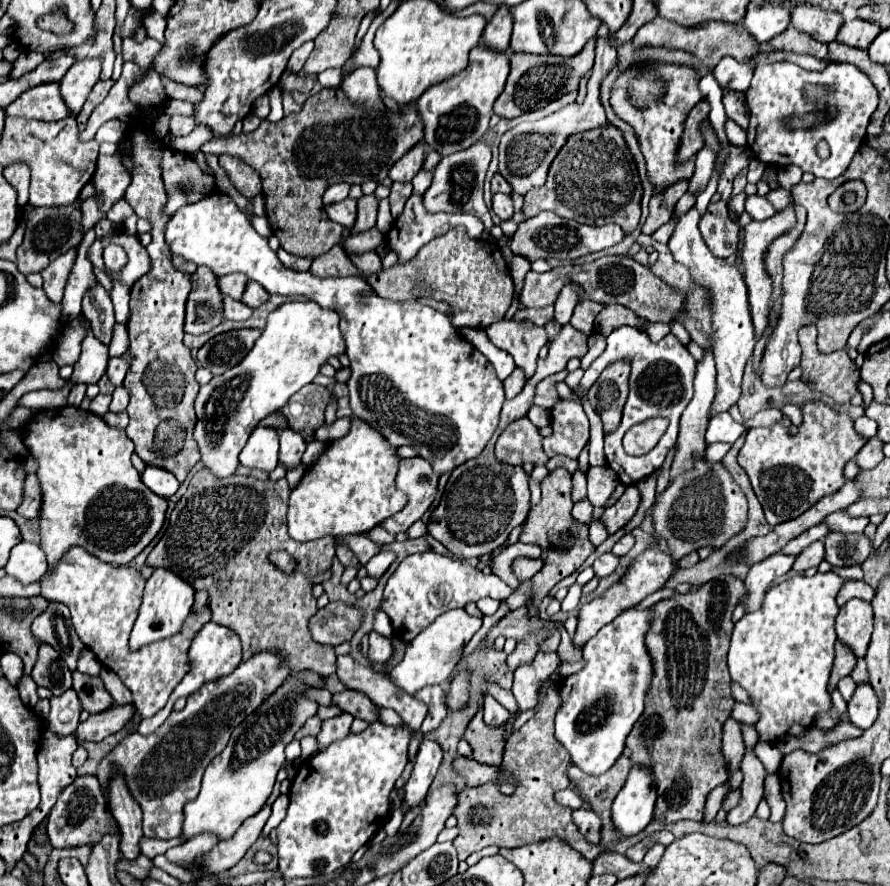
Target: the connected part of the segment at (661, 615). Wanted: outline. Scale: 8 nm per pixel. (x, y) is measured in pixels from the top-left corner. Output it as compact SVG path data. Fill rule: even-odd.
M726 575L724 579L714 579L700 585L696 591L686 595L676 593L670 599L654 603L650 609L654 613L650 629L644 637L648 653L652 657L652 681L648 697L644 701L644 713L636 721L634 729L626 739L626 749L634 765L652 769L656 781L656 807L654 819L664 823L676 823L680 819L702 821L706 795L720 783L726 781L726 763L720 753L722 725L730 717L734 699L730 695L730 673L726 667L726 653L732 633L732 611L744 593L744 583L738 577Z

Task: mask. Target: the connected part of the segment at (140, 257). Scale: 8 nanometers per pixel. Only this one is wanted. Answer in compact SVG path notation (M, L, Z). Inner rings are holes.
M122 231L112 237L112 243L122 245L128 255L128 265L124 265L124 269L120 269L120 281L124 281L124 285L132 285L136 279L140 279L150 269L150 257L148 257L146 249L140 245L138 235L132 237Z

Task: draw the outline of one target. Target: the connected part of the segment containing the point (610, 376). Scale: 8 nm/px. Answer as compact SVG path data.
M624 361L612 363L602 371L598 381L588 391L588 401L604 423L604 433L618 429L622 421L622 407L628 397L630 365Z

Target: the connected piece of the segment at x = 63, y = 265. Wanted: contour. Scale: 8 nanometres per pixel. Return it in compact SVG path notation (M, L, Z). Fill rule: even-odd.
M76 249L66 251L64 255L60 255L56 261L52 261L52 265L48 265L42 271L42 279L44 279L44 291L48 295L50 301L62 301L70 271L74 267L76 261Z

